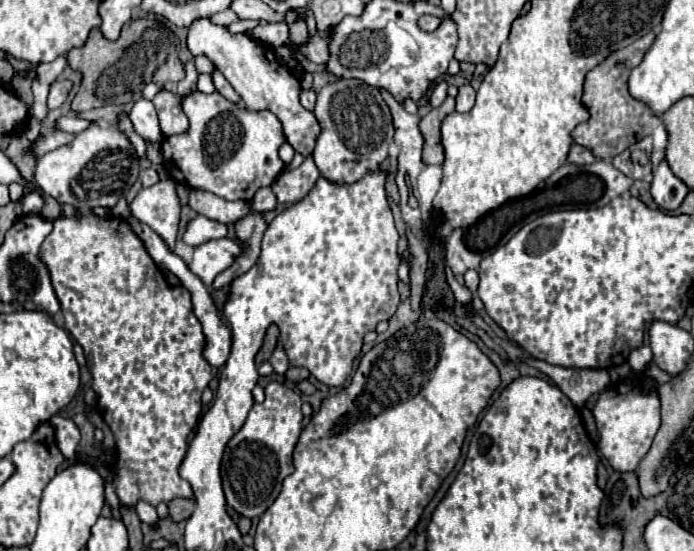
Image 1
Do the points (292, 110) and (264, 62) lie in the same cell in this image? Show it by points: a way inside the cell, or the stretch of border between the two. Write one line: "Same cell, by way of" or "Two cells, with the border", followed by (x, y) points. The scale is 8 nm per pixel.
Same cell, by way of (289, 103)

